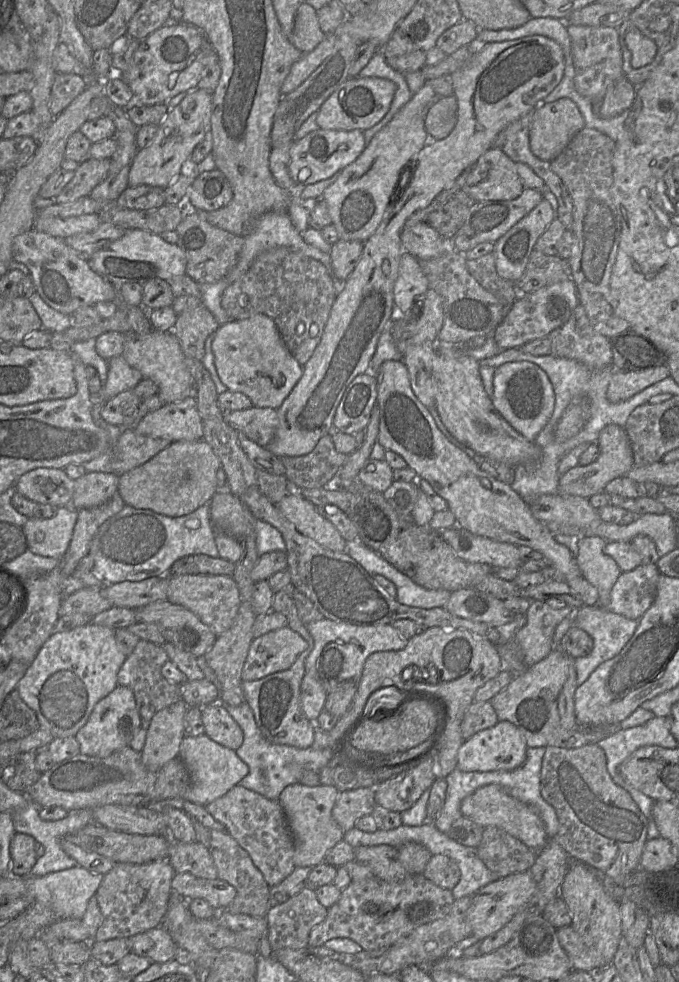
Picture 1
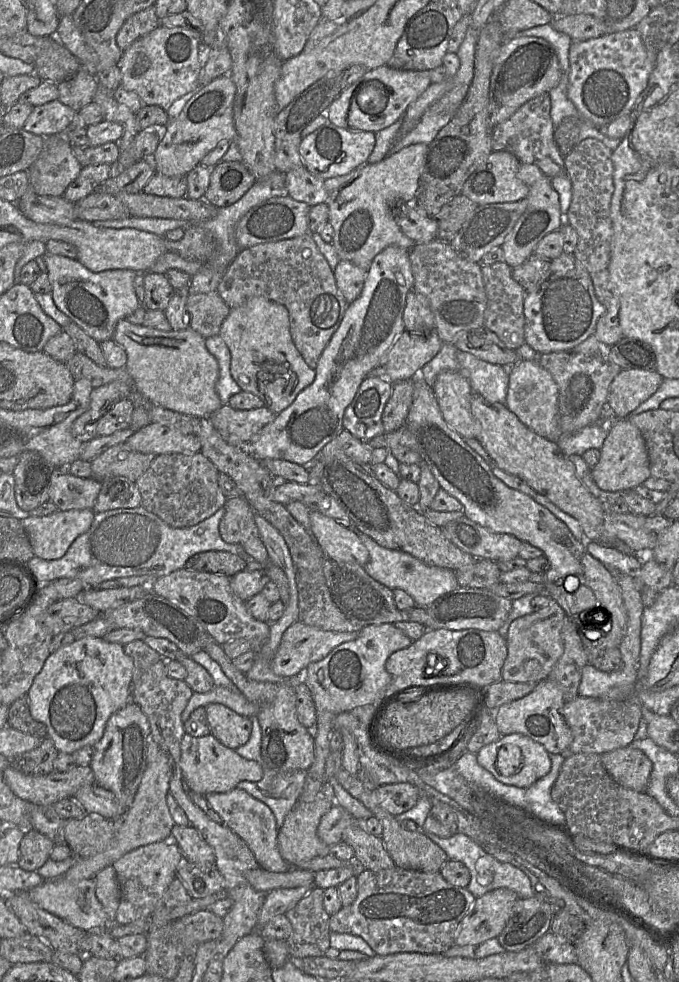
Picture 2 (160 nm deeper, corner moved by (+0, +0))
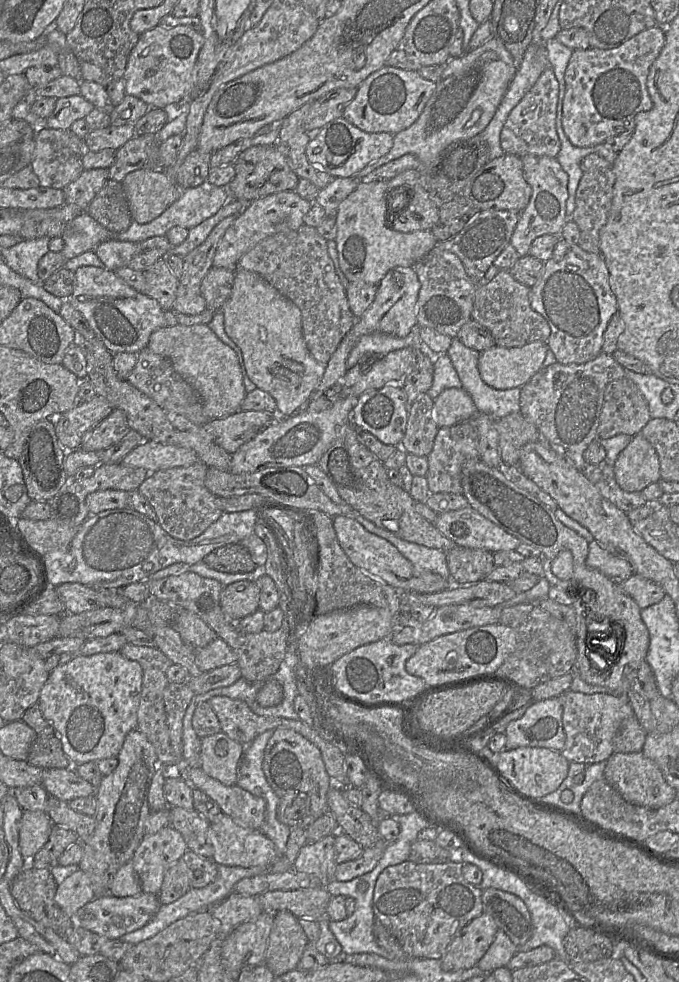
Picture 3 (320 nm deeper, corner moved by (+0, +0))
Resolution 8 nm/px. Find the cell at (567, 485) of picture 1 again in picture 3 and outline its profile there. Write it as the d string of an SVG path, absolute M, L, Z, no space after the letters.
M641 433L632 437L614 462L613 469L616 482L627 492L641 492L661 479L658 455Z

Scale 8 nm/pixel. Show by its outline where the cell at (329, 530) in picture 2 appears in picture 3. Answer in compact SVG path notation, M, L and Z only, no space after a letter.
M346 516L333 517L338 542L350 561L358 568L377 577L396 590L435 593L453 586L452 579L446 579L429 570L415 568L389 541L367 531L358 521Z

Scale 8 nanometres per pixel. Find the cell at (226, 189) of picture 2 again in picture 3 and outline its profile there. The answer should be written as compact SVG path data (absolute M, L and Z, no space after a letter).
M247 144L233 163L236 174L227 186L230 199L252 202L269 194L295 191L300 178L289 166L287 157L288 147L285 145Z

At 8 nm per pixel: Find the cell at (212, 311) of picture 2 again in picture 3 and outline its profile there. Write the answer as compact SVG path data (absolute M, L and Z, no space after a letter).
M212 267L201 283L206 308L219 311L230 297L235 280L235 269Z

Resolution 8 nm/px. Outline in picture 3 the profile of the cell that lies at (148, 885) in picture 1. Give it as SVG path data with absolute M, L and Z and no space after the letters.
M172 825L146 835L131 859L142 892L159 894L166 871L182 859L188 849L183 835Z

